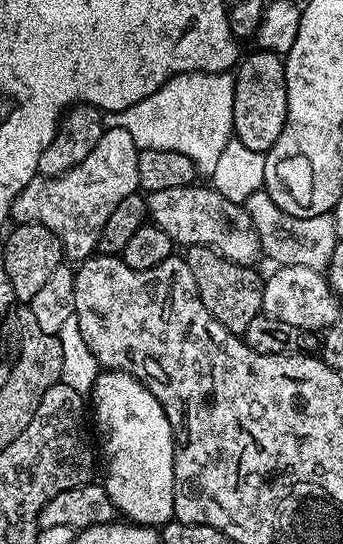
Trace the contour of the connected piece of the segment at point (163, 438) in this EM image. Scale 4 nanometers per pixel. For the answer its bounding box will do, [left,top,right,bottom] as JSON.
[90,369,178,528]

